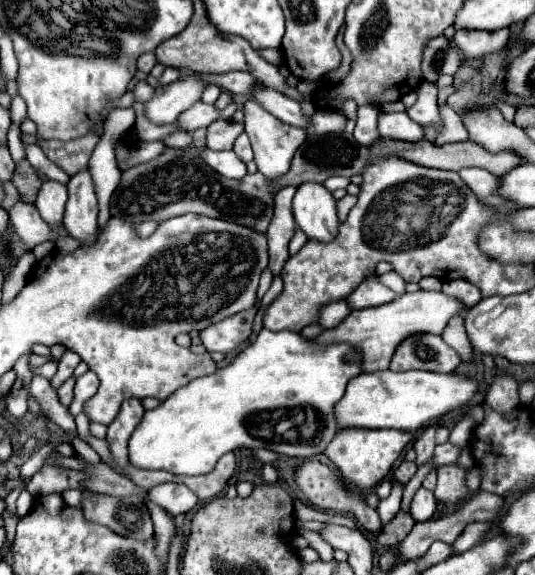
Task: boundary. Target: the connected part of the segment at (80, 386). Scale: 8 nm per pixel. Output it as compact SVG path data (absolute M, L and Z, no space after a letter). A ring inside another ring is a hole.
M90 370L76 380L74 402L70 404L70 414L72 414L72 416L78 416L78 414L82 412L82 404L84 404L90 396L96 394L98 386L100 386L100 380L98 380L98 376L96 376L94 372L90 372Z

